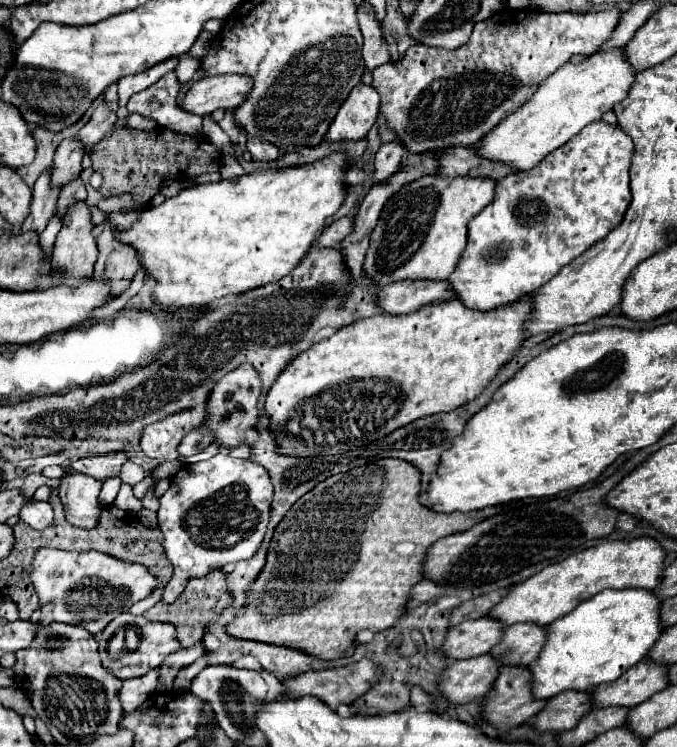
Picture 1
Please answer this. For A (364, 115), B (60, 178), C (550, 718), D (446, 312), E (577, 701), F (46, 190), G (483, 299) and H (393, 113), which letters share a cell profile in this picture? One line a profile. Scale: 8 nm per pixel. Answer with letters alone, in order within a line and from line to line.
A
B
C E
D
F
G
H

